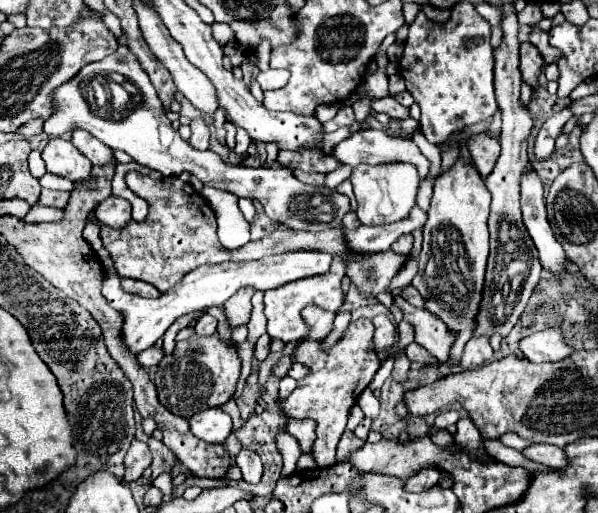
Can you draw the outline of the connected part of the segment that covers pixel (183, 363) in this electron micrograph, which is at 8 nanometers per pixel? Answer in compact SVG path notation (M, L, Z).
M213 333L209 337L193 335L185 341L177 341L175 351L161 359L153 381L159 391L161 403L171 413L181 417L191 417L193 413L227 403L235 393L239 375L241 375L241 357L237 343L233 339L223 341L219 333Z

